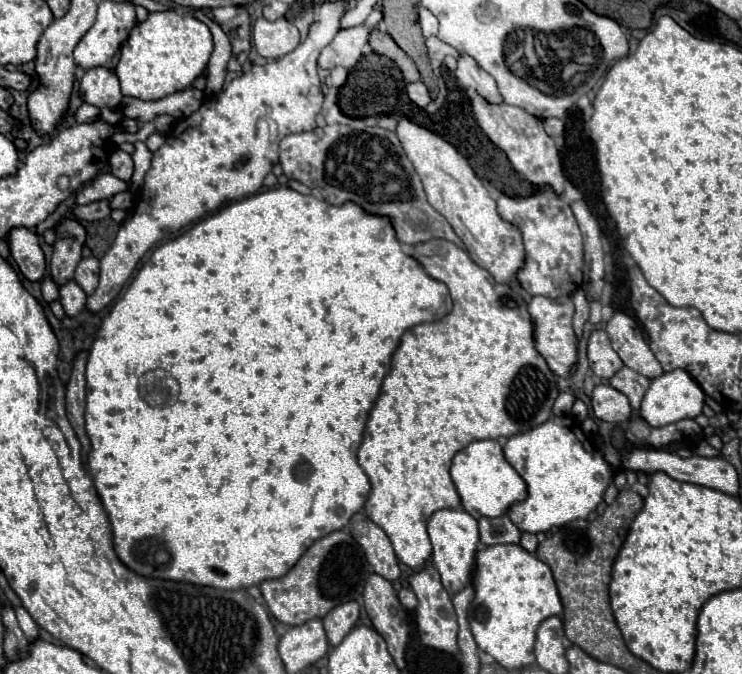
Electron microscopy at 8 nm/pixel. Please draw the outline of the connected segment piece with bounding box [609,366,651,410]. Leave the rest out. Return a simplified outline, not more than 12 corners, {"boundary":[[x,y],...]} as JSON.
{"boundary":[[623,366],[609,380],[615,390],[629,398],[633,410],[651,380]]}

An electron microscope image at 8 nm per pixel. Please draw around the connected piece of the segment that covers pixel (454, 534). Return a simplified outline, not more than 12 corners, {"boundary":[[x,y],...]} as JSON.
{"boundary":[[461,508],[427,522],[431,562],[445,590],[461,592],[479,544],[477,520]]}

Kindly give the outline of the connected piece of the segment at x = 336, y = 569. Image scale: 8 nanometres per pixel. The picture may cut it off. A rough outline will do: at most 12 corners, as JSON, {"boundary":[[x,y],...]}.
{"boundary":[[353,536],[317,540],[259,588],[297,626],[361,602],[371,566]]}

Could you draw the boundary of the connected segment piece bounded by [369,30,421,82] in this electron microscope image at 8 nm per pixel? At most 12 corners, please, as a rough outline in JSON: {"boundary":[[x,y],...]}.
{"boundary":[[373,30],[369,44],[401,68],[405,82],[419,82],[415,62],[389,34]]}

